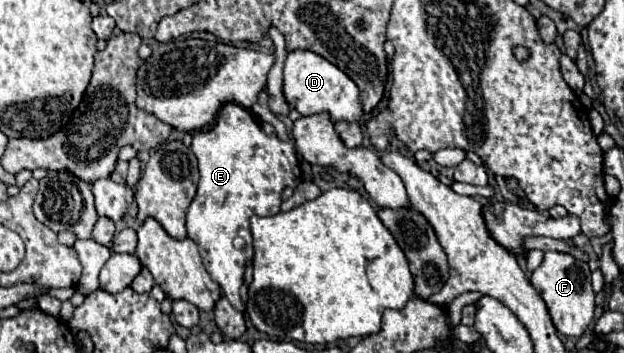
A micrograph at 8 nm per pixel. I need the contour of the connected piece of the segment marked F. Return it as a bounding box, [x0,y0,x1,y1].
[530,252,594,336]

